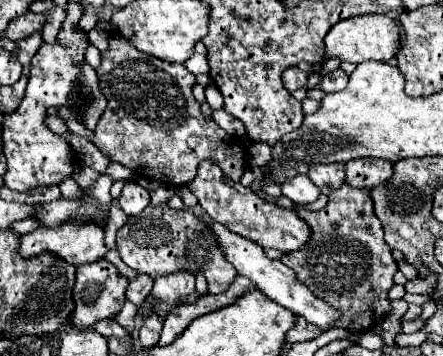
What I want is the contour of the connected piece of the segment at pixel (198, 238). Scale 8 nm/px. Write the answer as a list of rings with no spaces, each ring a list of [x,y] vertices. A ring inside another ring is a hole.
[[[167,202],[157,204],[157,206],[149,204],[139,216],[135,216],[135,218],[131,216],[127,220],[127,224],[117,232],[117,248],[119,248],[123,262],[139,274],[149,274],[151,278],[157,278],[163,274],[177,274],[177,272],[189,270],[191,274],[203,274],[207,280],[209,292],[213,292],[213,294],[225,292],[227,286],[237,276],[237,270],[233,270],[233,266],[229,266],[229,262],[225,262],[225,254],[221,254],[221,250],[217,250],[217,242],[213,242],[213,234],[209,234],[209,224],[201,216],[193,214],[191,210],[169,208]]]

